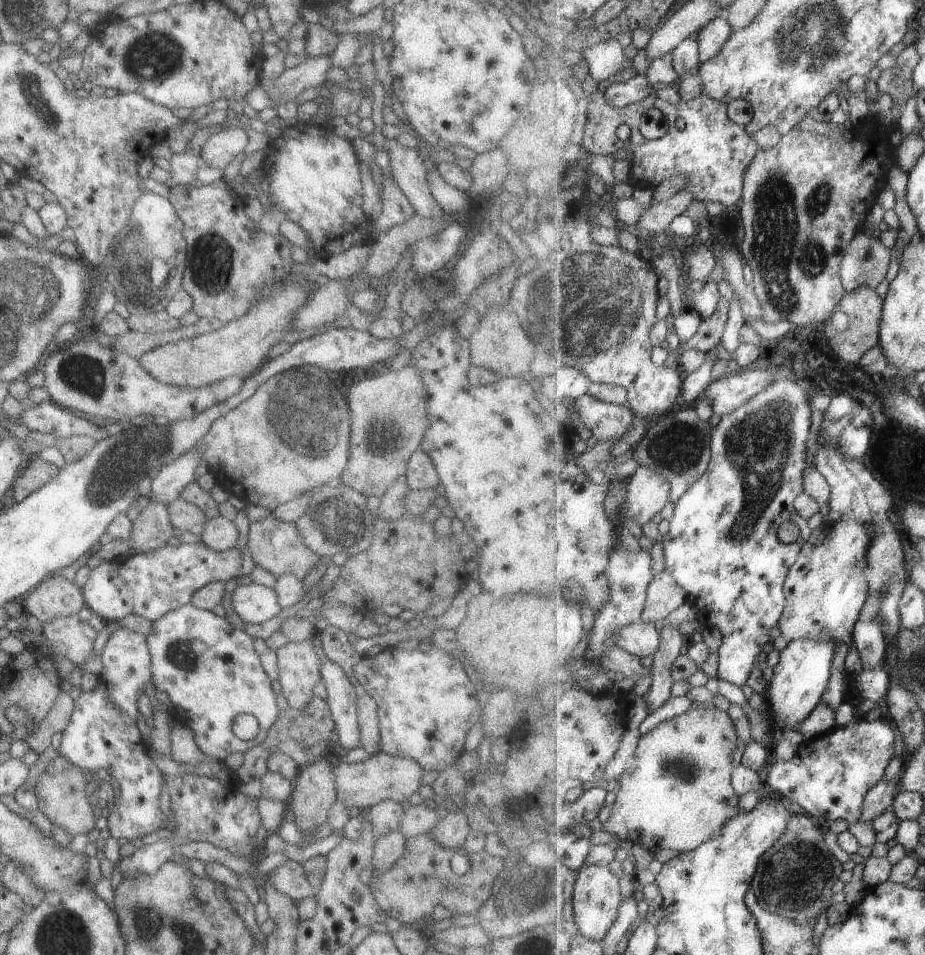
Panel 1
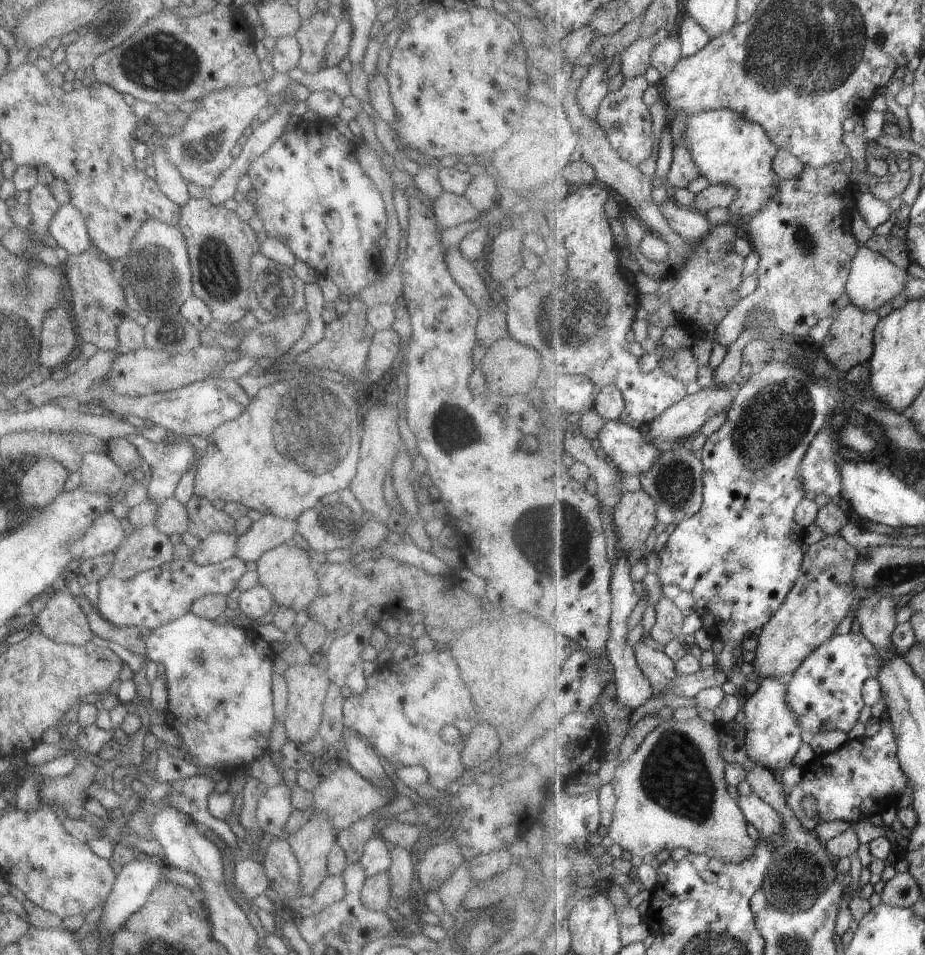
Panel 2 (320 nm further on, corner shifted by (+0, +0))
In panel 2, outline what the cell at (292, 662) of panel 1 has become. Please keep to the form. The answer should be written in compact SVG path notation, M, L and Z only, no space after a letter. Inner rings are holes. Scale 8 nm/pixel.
M313 663L289 665L282 674L287 688L286 706L283 717L284 734L287 740L295 744L307 744L308 740L317 732L320 723L322 702L326 695L329 681L326 674Z

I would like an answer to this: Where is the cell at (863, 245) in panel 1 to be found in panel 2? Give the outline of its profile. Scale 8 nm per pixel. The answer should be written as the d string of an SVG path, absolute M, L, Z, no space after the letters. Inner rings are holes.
M863 246L853 259L852 271L847 284L851 304L857 305L865 312L877 311L883 304L891 302L893 298L897 298L901 292L904 292L909 277L907 269L896 265L880 252Z

